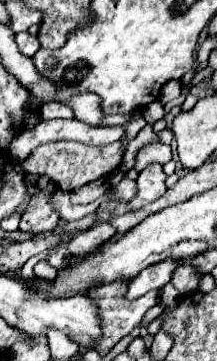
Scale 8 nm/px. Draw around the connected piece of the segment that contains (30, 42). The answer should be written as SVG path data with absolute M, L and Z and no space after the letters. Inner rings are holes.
M28 32L16 34L16 42L18 42L18 50L20 50L22 54L26 54L26 56L34 56L36 50L40 48L38 38L32 36L32 34L28 34Z

